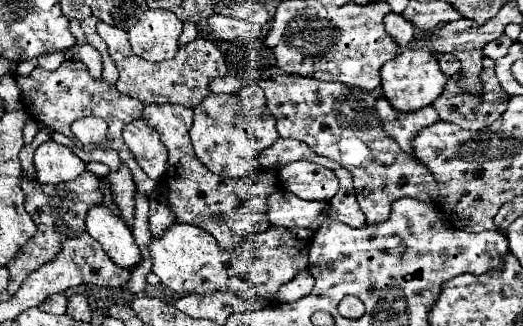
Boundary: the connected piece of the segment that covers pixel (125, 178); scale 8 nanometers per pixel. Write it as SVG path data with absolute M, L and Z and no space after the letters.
M120 165L116 171L110 171L108 181L112 185L114 199L120 207L120 211L122 211L122 219L126 219L128 227L132 227L132 223L134 223L134 191L136 191L136 185L132 181L132 175L130 175L128 167Z

